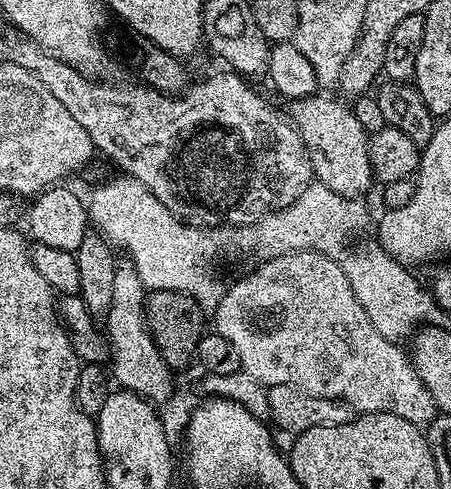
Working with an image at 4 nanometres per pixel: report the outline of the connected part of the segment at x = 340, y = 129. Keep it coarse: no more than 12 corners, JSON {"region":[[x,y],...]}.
{"region":[[291,100],[313,178],[361,198],[374,183],[369,134],[351,106]]}

